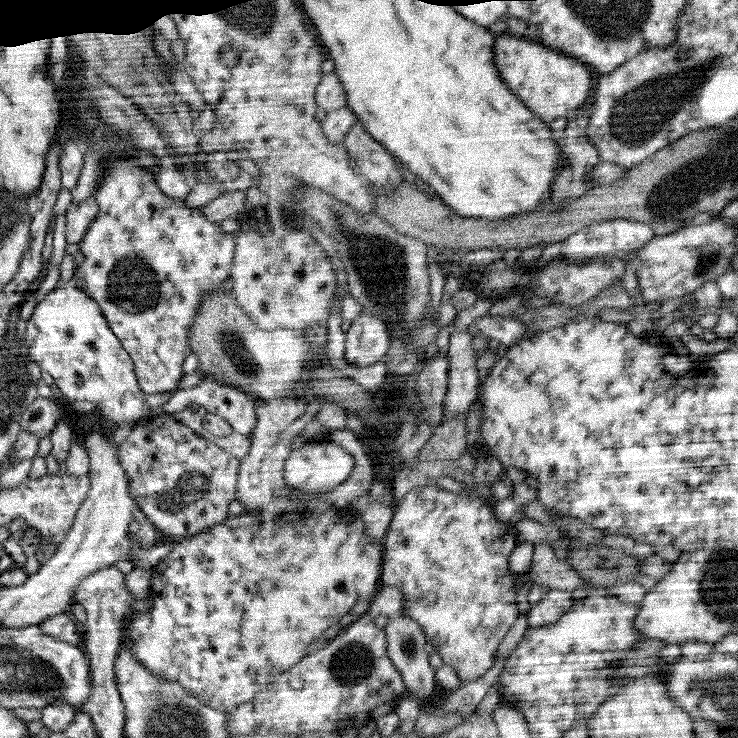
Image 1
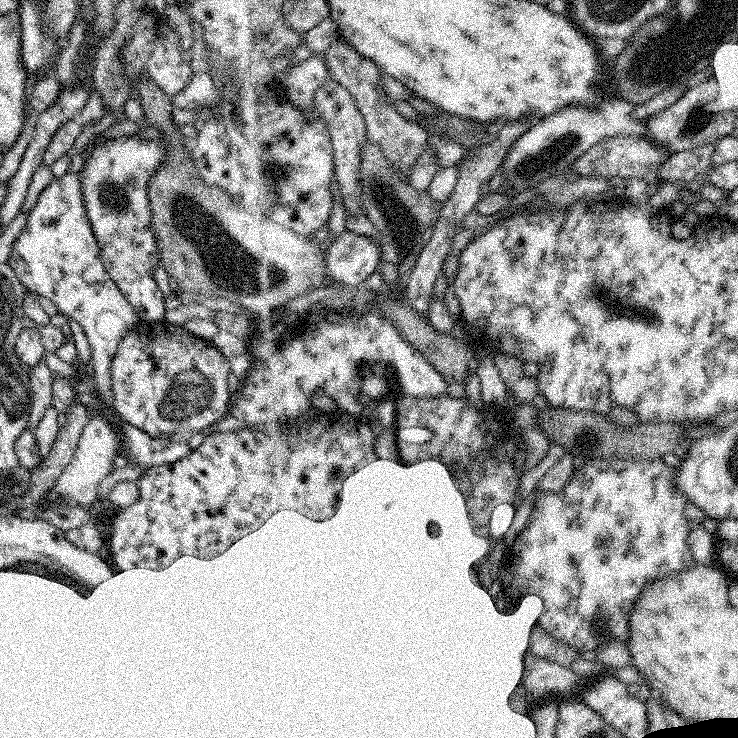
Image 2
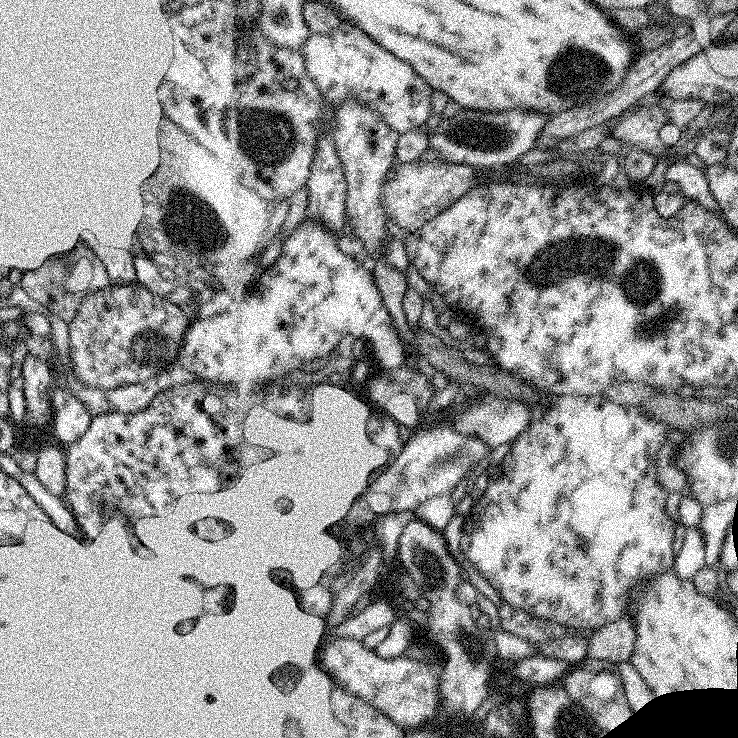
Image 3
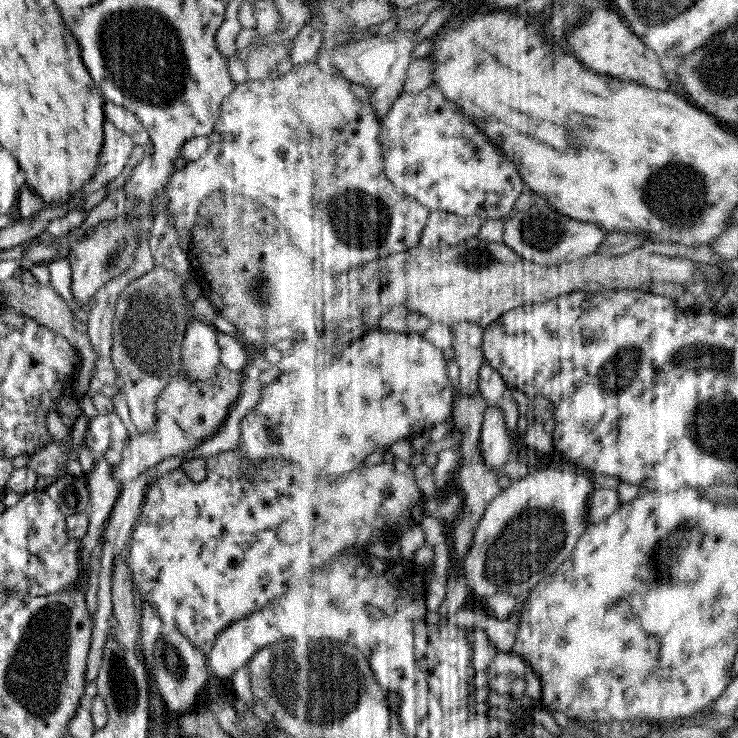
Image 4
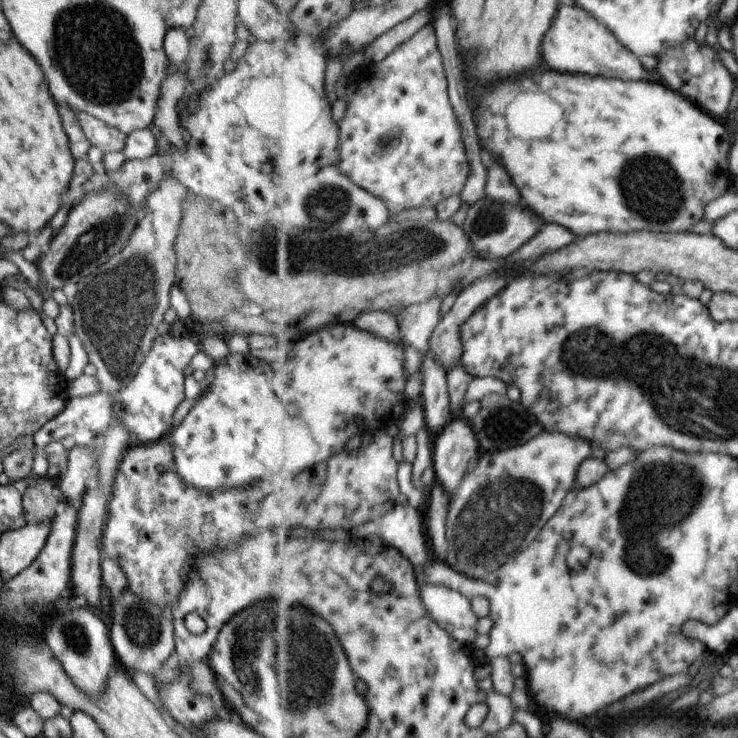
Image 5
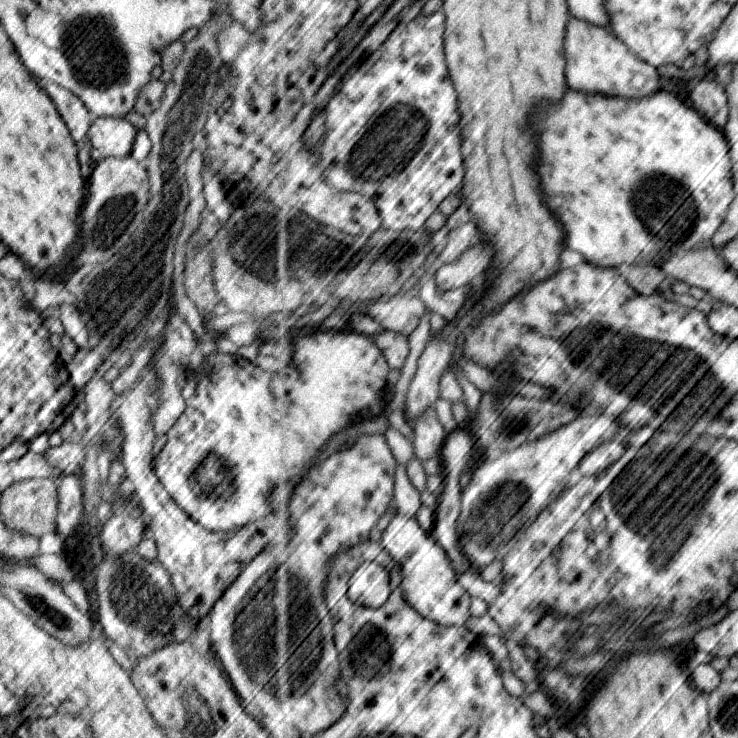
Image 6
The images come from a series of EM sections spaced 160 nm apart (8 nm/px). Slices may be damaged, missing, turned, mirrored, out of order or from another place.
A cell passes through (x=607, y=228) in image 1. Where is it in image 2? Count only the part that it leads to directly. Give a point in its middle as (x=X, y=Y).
(x=549, y=148)

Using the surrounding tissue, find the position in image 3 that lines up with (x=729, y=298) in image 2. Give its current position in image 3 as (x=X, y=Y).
(x=699, y=271)

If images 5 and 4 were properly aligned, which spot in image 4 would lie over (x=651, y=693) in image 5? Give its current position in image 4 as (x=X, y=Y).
(x=671, y=717)

